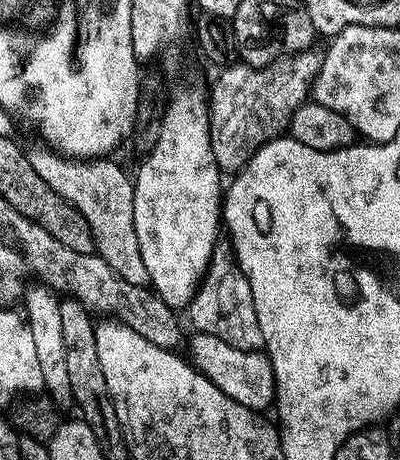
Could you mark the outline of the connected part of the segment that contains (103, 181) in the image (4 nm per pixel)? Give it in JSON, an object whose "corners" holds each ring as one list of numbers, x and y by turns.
{"corners":[[28,149,27,159,29,164,33,164,37,176,41,176,41,180,45,180,45,184,49,184,49,188,53,188,53,192,57,192,57,196,61,196,70,206,75,206,77,212,81,212,81,216,85,218,85,224,89,224,91,229,91,235,95,241,95,253,105,260,105,264,109,264,109,268,113,268,113,272,117,276,121,276,121,280,129,280,129,284,150,287,149,268,147,262,141,256,141,244,137,244,137,232,133,228,135,184,132,175,130,173,127,175,117,163,110,162,112,159,107,156,80,160,56,156,46,149,43,150]]}

